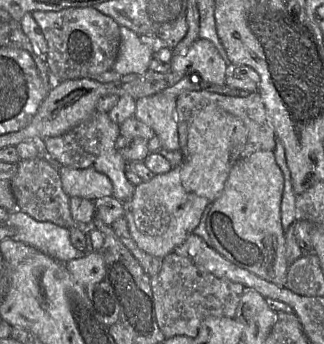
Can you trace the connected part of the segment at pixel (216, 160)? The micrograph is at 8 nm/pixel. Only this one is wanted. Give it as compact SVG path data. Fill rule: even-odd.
M205 106L193 115L188 127L186 156L183 156L182 164L167 173L155 175L150 181L142 182L135 187L132 198L123 203L130 235L141 250L164 259L193 233L204 209L220 196L232 167L241 160L247 138L248 130L244 122L217 106Z

